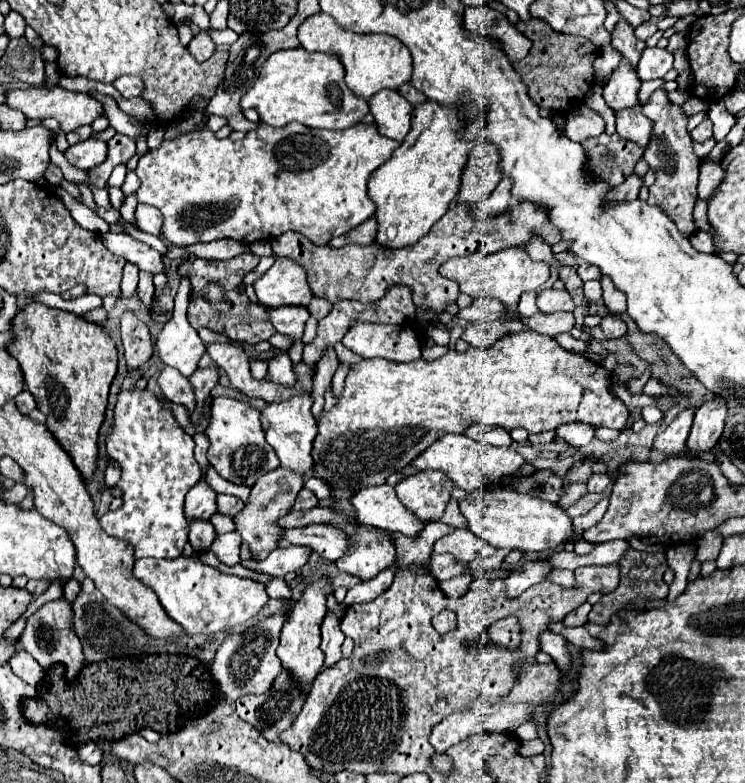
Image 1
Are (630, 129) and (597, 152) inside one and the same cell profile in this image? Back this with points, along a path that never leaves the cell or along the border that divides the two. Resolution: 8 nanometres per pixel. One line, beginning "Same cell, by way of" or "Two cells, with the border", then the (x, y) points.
Two cells, with the border (617, 133), (622, 138), (625, 138), (630, 142), (635, 142), (643, 151)

